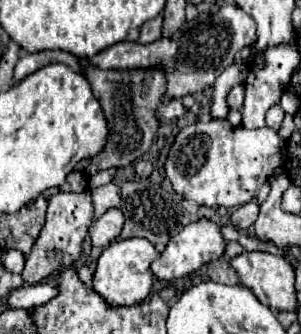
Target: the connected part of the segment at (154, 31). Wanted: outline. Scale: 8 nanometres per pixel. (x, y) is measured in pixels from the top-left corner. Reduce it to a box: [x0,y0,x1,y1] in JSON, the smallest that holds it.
[137,16,163,44]

